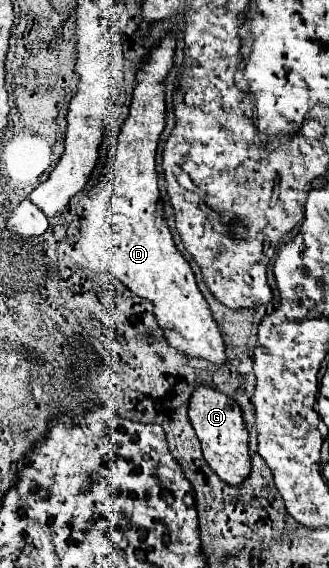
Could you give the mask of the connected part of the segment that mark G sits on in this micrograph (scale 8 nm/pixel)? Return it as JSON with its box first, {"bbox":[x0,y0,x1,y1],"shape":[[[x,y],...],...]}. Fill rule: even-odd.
{"bbox":[189,383,251,485],"shape":[[[199,383],[195,385],[193,395],[189,399],[189,419],[201,441],[203,457],[211,465],[211,469],[223,481],[229,481],[229,485],[243,483],[251,471],[251,463],[249,463],[249,451],[247,451],[249,433],[245,429],[239,405],[233,399],[229,399],[223,391]]]}

